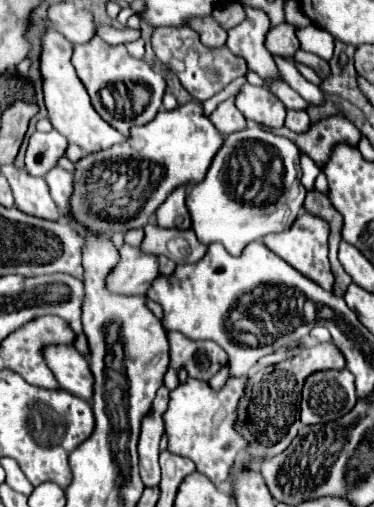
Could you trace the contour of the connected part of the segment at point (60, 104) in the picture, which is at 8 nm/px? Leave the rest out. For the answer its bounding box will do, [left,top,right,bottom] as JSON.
[40,28,126,154]

